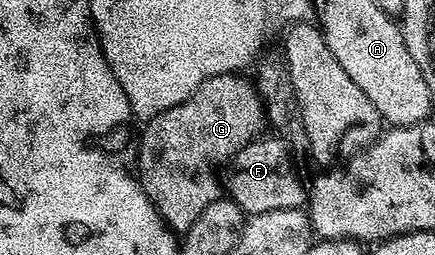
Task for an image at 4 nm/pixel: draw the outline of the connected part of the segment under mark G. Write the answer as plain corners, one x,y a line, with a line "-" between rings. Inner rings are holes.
233,72
206,80
182,104
166,108
166,112
158,112
158,116
147,119
143,123
144,131
141,134
139,131
135,147
135,173
140,179
140,187
173,232
188,230
208,205
222,197
222,178
216,175
216,169
219,166
221,169
245,144
261,137
263,130
260,129
266,126
264,100
260,91
244,76
243,73

